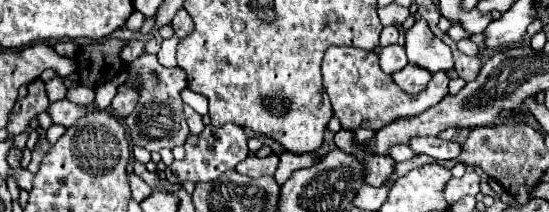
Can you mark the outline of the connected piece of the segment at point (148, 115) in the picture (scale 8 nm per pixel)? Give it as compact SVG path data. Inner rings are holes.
M144 53L142 57L134 59L128 65L128 81L134 83L134 89L138 89L138 95L140 95L138 105L126 117L132 143L148 151L160 151L164 147L172 149L176 145L184 145L186 137L190 135L190 129L182 113L182 99L180 99L180 91L186 89L186 73L180 67L168 69L158 63L156 55ZM152 73L158 73L158 79L160 79L158 85L152 81Z

